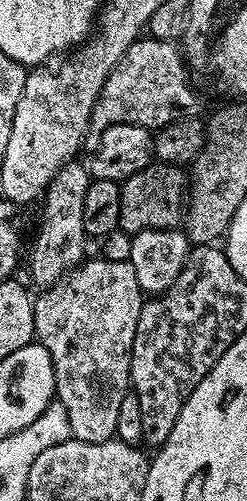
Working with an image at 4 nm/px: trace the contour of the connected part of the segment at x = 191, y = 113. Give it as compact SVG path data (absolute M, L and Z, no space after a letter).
M149 36L139 38L116 64L95 102L85 149L93 152L100 144L103 132L112 128L112 124L161 128L181 118L195 117L202 106L202 98L194 91L190 78L192 71L178 42L165 42Z

